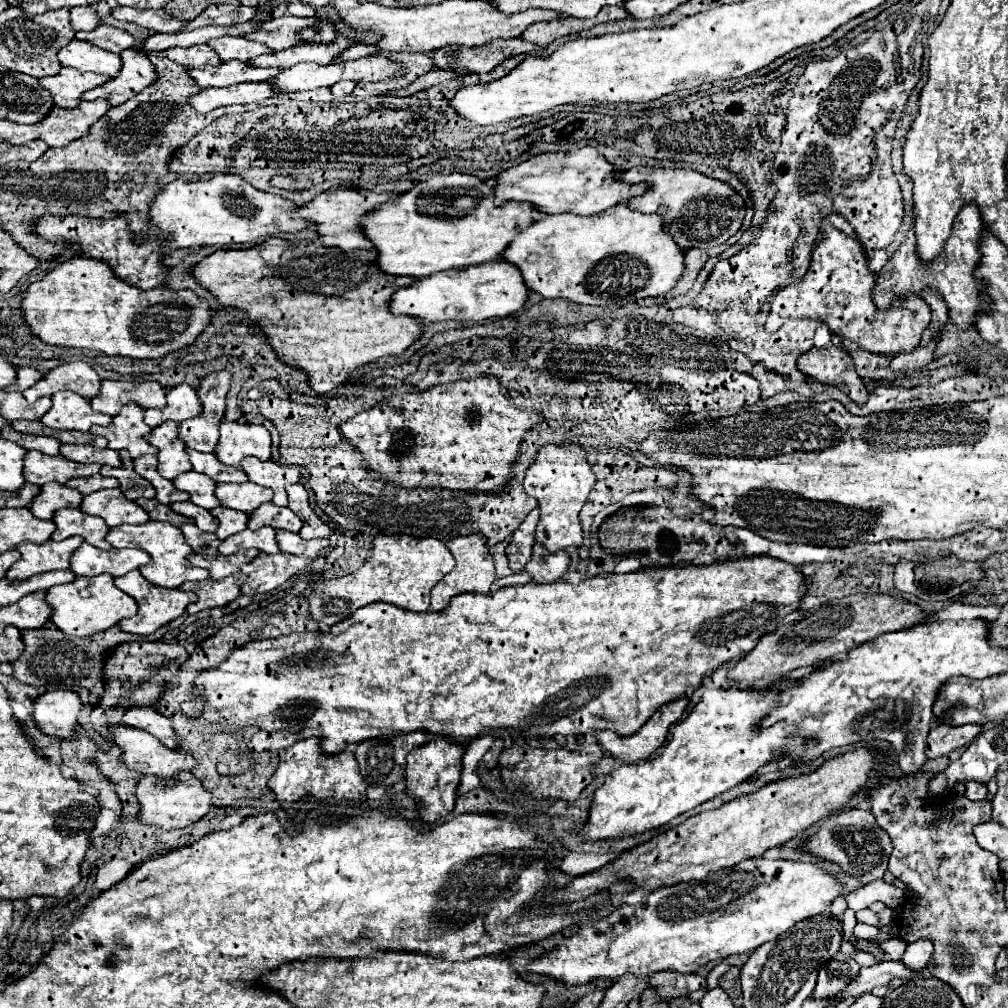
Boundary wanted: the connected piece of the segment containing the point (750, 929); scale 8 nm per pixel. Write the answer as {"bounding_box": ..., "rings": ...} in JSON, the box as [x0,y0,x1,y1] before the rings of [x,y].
{"bounding_box":[528,857,842,985],"rings":[[[754,857],[742,861],[736,867],[724,867],[720,871],[714,871],[702,881],[692,879],[656,889],[646,895],[638,905],[618,907],[614,913],[600,919],[598,923],[590,923],[572,937],[564,939],[554,951],[528,965],[528,971],[550,975],[558,981],[564,981],[566,985],[582,985],[592,979],[616,981],[626,971],[632,971],[636,975],[650,975],[654,971],[668,969],[680,973],[694,973],[708,961],[722,961],[736,953],[752,953],[766,941],[772,941],[778,935],[786,933],[798,921],[824,913],[826,907],[832,905],[834,899],[840,895],[842,883],[814,863]]]}

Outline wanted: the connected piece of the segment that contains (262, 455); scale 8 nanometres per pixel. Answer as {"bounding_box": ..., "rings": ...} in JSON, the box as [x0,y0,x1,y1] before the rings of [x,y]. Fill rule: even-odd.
{"bounding_box":[214,423,270,467],"rings":[[[220,423],[220,439],[214,449],[216,457],[226,463],[238,467],[244,457],[258,457],[260,461],[270,459],[270,433],[264,425],[252,423]]]}

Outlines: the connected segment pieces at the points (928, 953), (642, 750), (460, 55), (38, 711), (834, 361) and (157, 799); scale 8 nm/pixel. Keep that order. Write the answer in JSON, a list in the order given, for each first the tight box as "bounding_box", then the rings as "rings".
[{"bounding_box":[902,939,932,971],"rings":[[[920,939],[914,943],[908,943],[906,953],[902,955],[902,963],[912,967],[914,971],[920,971],[928,965],[930,957],[932,957],[932,941],[930,939]]]},{"bounding_box":[596,697,688,763],"rings":[[[680,697],[660,707],[660,711],[656,711],[656,715],[652,715],[652,719],[648,719],[640,731],[636,731],[636,735],[620,737],[612,731],[596,731],[596,741],[604,747],[604,751],[624,763],[646,759],[666,741],[668,727],[682,717],[686,705],[688,697]]]},{"bounding_box":[432,39,542,75],"rings":[[[496,39],[486,47],[466,47],[452,45],[436,49],[432,53],[434,67],[438,69],[456,69],[460,75],[464,73],[488,73],[498,63],[508,57],[516,57],[520,53],[526,55],[542,55],[542,47],[536,47],[522,39]]]},{"bounding_box":[34,691,84,739],"rings":[[[48,691],[34,703],[34,721],[46,733],[54,737],[74,739],[78,733],[78,715],[84,705],[74,691]]]},{"bounding_box":[798,343,868,405],"rings":[[[830,343],[822,349],[812,347],[808,353],[798,357],[798,369],[822,383],[836,385],[858,405],[868,401],[868,389],[858,377],[854,361],[840,345]]]},{"bounding_box":[136,771,212,830],"rings":[[[182,771],[172,779],[144,775],[136,785],[136,797],[140,799],[140,821],[158,825],[164,830],[188,827],[190,823],[202,819],[212,807],[212,793],[190,771]]]}]

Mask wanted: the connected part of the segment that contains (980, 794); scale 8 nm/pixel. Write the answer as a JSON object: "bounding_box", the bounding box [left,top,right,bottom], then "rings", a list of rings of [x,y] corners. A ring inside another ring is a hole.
{"bounding_box":[964,781,988,801],"rings":[[[968,781],[964,783],[966,785],[966,797],[972,799],[972,801],[982,801],[988,797],[988,791],[986,791],[986,785],[984,783],[976,783],[976,781]]]}

